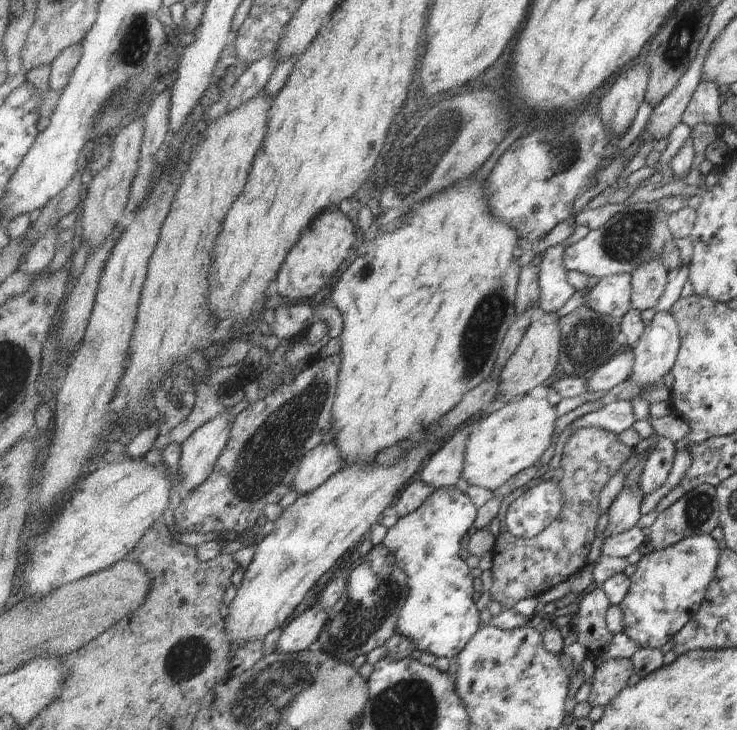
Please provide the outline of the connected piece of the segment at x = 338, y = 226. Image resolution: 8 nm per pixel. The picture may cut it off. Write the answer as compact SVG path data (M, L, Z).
M339 208L323 210L319 216L315 216L314 222L311 222L311 226L299 238L298 244L293 246L285 258L275 280L278 294L293 302L313 299L315 294L319 294L331 282L358 239L353 222Z

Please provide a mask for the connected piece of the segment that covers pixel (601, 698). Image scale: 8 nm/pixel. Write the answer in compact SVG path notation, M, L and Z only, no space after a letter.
M611 658L595 668L591 692L586 701L591 708L607 706L617 694L621 694L635 669L630 659Z

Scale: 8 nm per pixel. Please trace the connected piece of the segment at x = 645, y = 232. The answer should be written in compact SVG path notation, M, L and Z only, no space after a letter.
M659 200L627 205L601 228L590 231L580 241L567 246L563 264L568 270L576 270L598 279L619 273L633 274L653 258L661 258L663 246L667 242L675 242L672 219L673 214L663 210Z

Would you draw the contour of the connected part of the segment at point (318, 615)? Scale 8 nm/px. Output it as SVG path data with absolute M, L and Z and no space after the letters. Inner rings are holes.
M319 606L296 614L283 628L275 650L287 654L310 650L319 640L328 620L329 612Z

